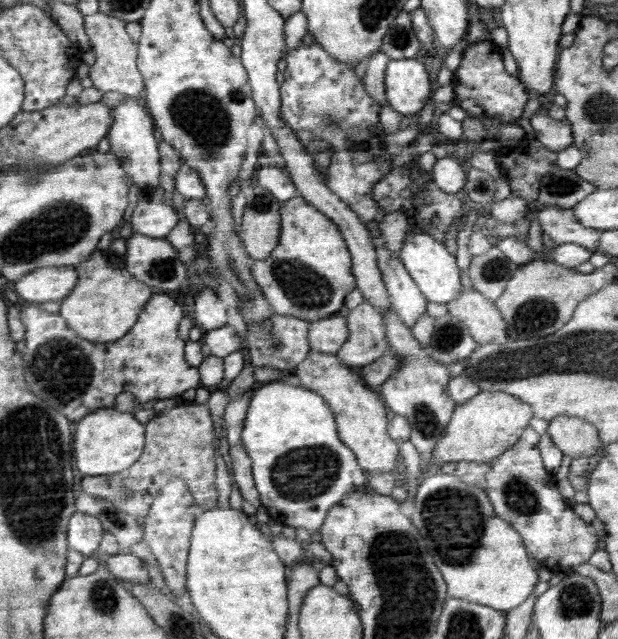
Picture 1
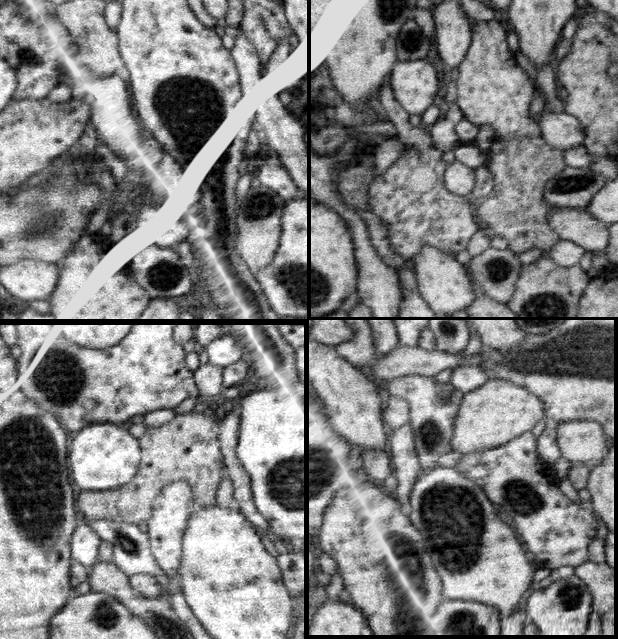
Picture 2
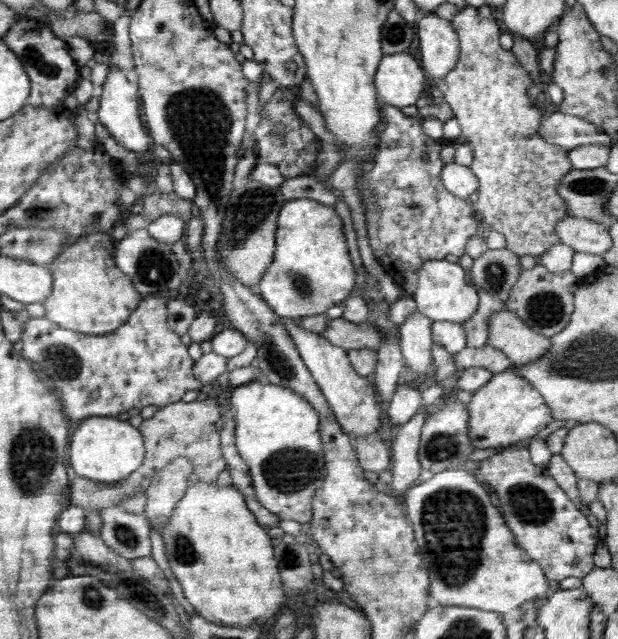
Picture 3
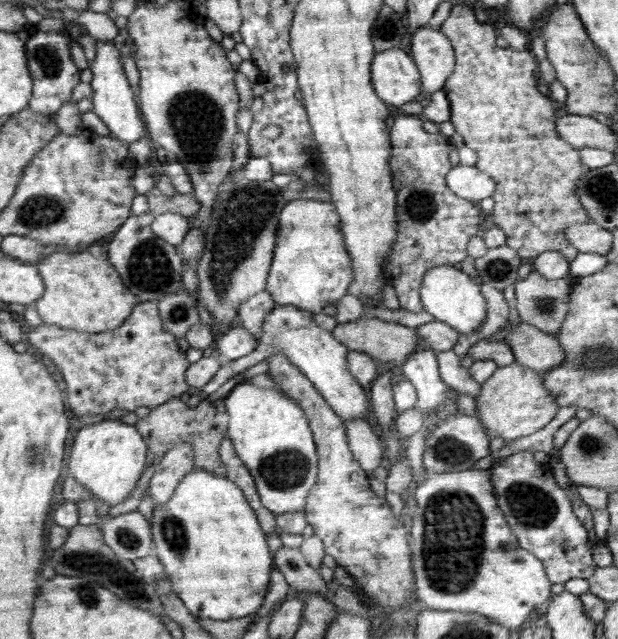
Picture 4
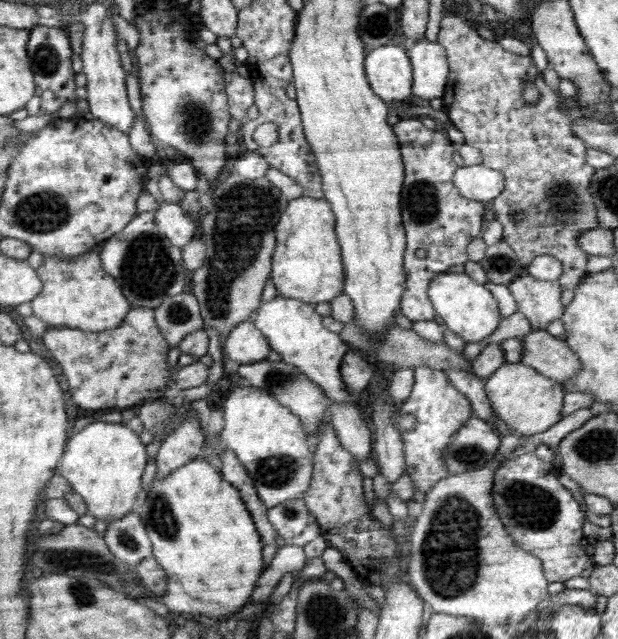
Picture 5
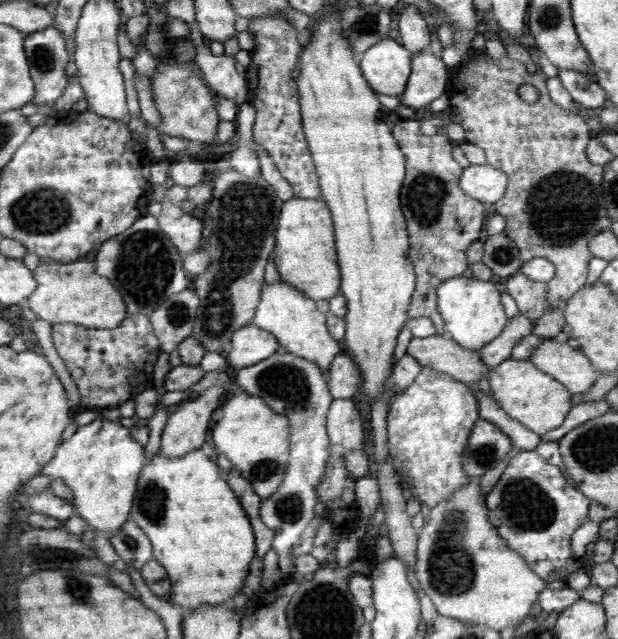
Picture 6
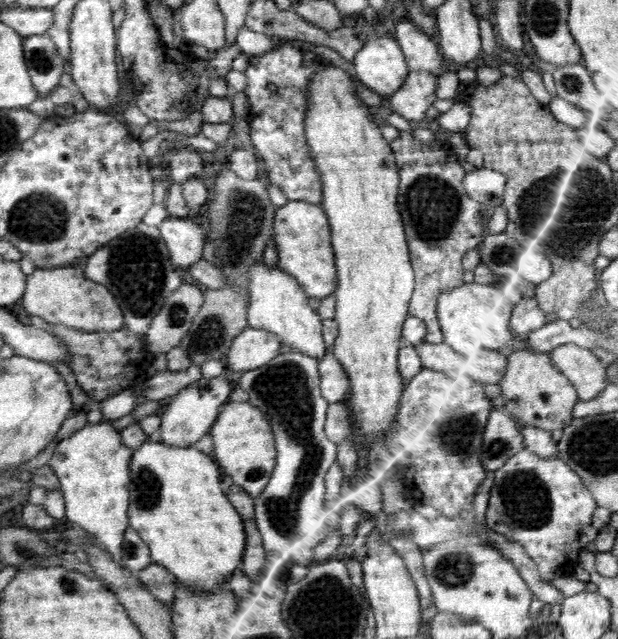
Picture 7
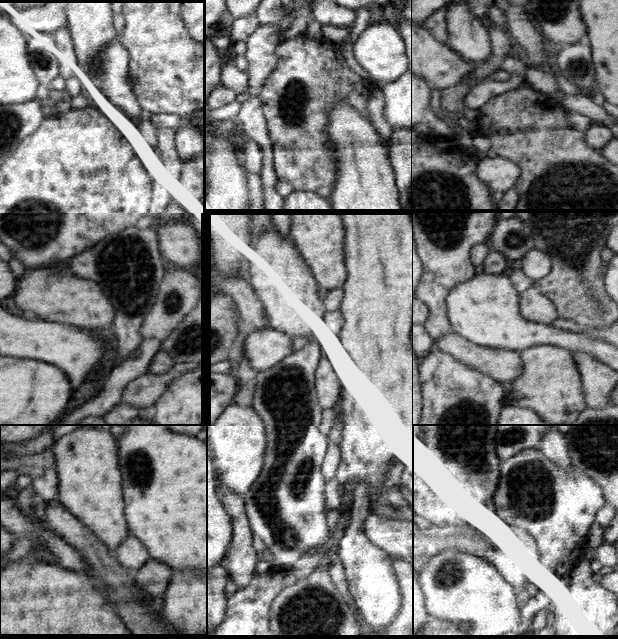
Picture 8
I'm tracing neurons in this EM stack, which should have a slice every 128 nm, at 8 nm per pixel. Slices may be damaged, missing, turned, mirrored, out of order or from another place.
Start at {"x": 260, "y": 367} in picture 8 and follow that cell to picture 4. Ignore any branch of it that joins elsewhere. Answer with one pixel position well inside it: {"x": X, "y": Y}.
{"x": 238, "y": 342}

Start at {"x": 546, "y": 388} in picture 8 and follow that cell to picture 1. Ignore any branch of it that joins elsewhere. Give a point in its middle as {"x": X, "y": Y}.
{"x": 483, "y": 428}

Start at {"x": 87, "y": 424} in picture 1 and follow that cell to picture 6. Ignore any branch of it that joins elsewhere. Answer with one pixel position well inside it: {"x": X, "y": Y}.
{"x": 102, "y": 463}

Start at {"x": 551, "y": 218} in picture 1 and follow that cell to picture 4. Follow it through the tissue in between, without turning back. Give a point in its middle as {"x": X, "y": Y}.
{"x": 590, "y": 238}

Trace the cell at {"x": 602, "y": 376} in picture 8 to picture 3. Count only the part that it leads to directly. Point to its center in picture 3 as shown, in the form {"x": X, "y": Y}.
{"x": 507, "y": 332}

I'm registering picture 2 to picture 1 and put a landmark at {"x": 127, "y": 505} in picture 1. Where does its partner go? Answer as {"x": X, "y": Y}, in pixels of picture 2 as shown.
{"x": 131, "y": 520}

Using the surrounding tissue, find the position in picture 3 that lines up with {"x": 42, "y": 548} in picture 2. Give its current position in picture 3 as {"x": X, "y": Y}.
{"x": 35, "y": 530}

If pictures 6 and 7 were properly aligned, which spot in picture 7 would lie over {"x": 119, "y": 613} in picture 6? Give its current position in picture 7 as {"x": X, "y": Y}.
{"x": 116, "y": 617}

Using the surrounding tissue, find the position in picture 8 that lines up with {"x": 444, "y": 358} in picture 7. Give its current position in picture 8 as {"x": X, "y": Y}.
{"x": 455, "y": 345}

